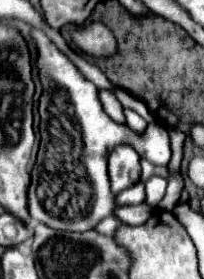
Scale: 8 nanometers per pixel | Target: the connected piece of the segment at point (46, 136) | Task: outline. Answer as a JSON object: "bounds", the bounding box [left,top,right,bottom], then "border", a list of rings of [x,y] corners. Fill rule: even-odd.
{"bounds":[28,29,172,231],"border":[[[34,29],[32,37],[36,39],[38,45],[38,69],[40,69],[40,81],[42,81],[42,97],[40,97],[40,151],[38,159],[32,171],[32,183],[28,191],[28,209],[32,219],[60,231],[90,231],[94,229],[102,219],[106,217],[118,217],[126,225],[142,225],[150,219],[150,207],[148,205],[116,205],[116,197],[110,191],[110,179],[108,179],[108,153],[114,145],[127,144],[140,153],[142,159],[148,159],[154,165],[168,165],[172,157],[170,149],[170,135],[166,127],[158,123],[148,123],[146,130],[138,134],[128,127],[122,127],[120,123],[114,123],[106,111],[102,109],[102,103],[98,99],[98,87],[88,81],[76,65],[48,39],[44,31]]]}

